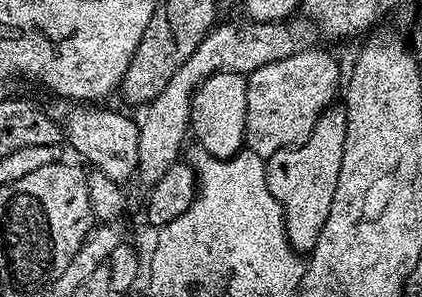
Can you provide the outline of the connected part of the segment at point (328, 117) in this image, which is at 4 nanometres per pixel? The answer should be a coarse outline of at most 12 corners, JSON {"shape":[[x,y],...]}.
{"shape":[[346,105],[266,159],[287,239],[310,252],[337,192]]}

